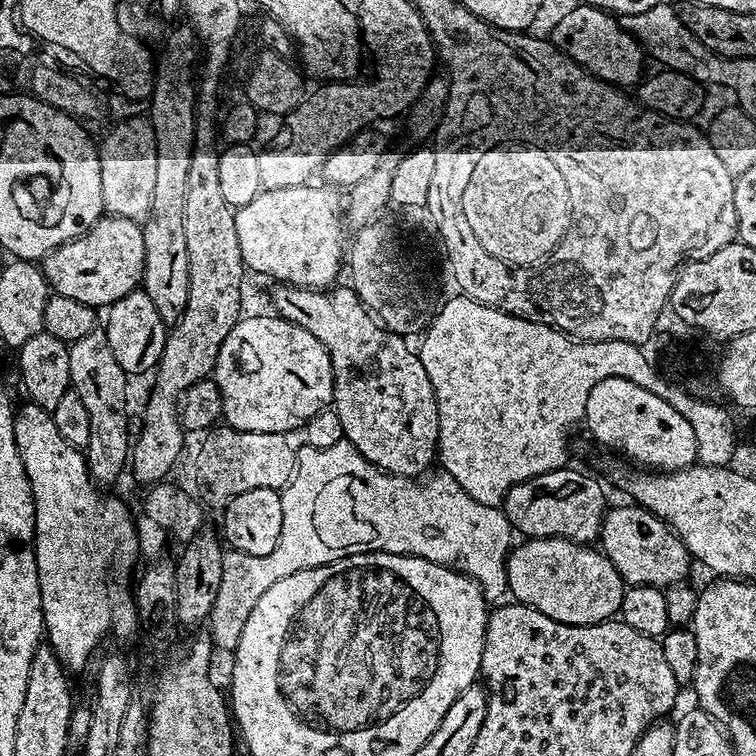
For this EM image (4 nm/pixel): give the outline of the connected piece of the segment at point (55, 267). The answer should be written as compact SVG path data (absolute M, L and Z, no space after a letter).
M105 214L86 234L58 246L42 261L49 289L57 296L86 302L86 306L104 310L118 298L137 291L144 279L143 230L128 216Z

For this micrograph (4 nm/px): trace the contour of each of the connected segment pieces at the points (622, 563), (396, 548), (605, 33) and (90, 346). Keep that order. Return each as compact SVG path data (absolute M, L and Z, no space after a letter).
M624 502L617 508L609 507L604 513L604 521L600 527L598 537L599 547L604 555L610 558L614 570L623 578L625 585L649 584L655 588L669 588L672 584L681 583L688 572L690 557L686 546L678 538L678 534L673 528L669 528L666 522L662 522L653 512L648 512L645 508L637 506L632 502Z
M346 439L338 441L334 446L326 446L325 448L301 447L296 453L296 474L280 492L282 530L280 540L274 546L273 552L265 556L255 556L254 554L235 550L225 551L224 561L222 562L222 582L218 585L218 598L214 598L214 606L210 610L206 621L206 632L213 645L219 651L221 648L222 651L228 652L228 654L235 653L238 642L242 638L242 626L246 626L246 618L250 618L250 610L254 610L258 598L262 598L262 594L266 594L266 590L270 590L270 586L274 586L274 582L286 578L286 574L298 574L298 570L303 568L317 568L318 566L333 564L334 561L352 556L355 552L393 552L399 556L421 556L423 560L441 564L444 568L453 568L456 572L463 572L464 575L470 576L473 582L484 591L485 600L489 602L503 601L509 595L508 554L514 544L512 523L505 518L499 507L491 508L490 506L482 506L482 502L474 502L474 498L470 498L470 494L466 494L466 490L462 490L462 486L458 486L458 482L454 482L454 478L450 478L447 472L436 470L433 476L427 476L413 478L411 476L395 476L392 472L386 472L383 468L371 464L366 458L362 458L362 454L358 454L356 447Z
M580 2L577 8L572 8L552 28L550 39L560 51L565 52L575 64L579 64L584 71L596 76L599 80L613 86L628 86L624 84L639 85L642 73L645 71L646 61L645 49L641 47L640 41L623 28L621 21L613 13L606 12L602 8L595 8L586 2Z
M98 326L90 334L86 334L86 338L71 341L68 344L68 353L70 354L70 378L72 379L70 388L82 398L82 403L86 405L90 416L90 440L86 449L88 473L92 476L93 481L101 485L112 484L119 478L123 468L125 471L130 460L130 432L128 436L128 383L130 383L130 377L114 359L114 350L110 350L108 334L103 327Z

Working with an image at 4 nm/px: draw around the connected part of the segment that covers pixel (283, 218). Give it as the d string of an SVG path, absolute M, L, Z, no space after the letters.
M331 186L320 188L264 188L246 206L235 209L234 227L238 230L238 250L242 250L245 269L260 276L273 276L280 284L327 290L337 283L340 259L344 256L346 204L341 193Z

